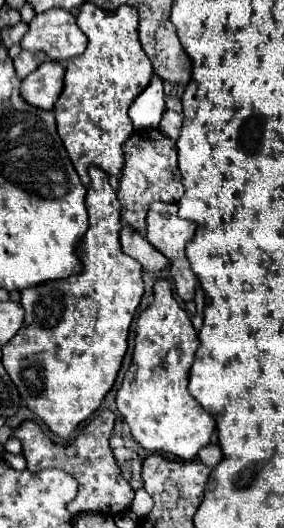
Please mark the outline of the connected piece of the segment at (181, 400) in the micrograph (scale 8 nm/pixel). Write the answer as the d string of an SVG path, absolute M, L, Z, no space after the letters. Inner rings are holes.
M158 280L154 284L154 302L136 320L136 338L134 338L132 362L130 362L130 368L124 374L124 380L116 392L118 412L128 422L134 440L148 452L164 452L164 454L174 454L182 460L194 460L198 450L208 446L212 440L214 426L216 426L214 418L210 412L206 412L196 402L196 398L186 388L188 386L188 370L192 366L194 352L196 352L198 344L200 344L198 332L194 330L190 316L174 300L170 282Z

